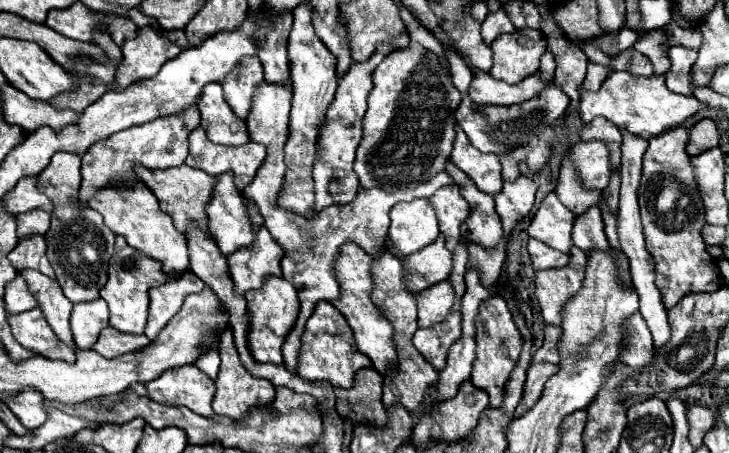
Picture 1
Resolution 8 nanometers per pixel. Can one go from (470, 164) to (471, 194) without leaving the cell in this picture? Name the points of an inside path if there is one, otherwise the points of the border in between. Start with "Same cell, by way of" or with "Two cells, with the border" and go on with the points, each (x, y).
Two cells, with the border (449, 160), (458, 169), (461, 169), (480, 191), (493, 196)

